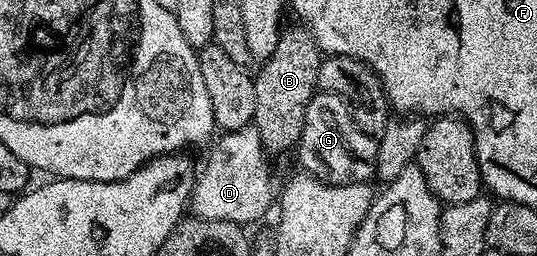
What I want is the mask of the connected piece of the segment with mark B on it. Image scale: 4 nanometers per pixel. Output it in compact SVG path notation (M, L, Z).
M299 23L294 24L291 26L288 24L280 32L279 42L273 51L273 55L269 55L269 59L258 66L259 73L256 72L254 74L257 107L255 108L253 128L258 131L264 149L271 155L275 155L275 153L287 153L290 149L292 152L292 149L298 146L301 127L305 119L305 107L309 107L309 99L313 99L313 95L319 89L317 71L319 70L321 60L320 47L306 27Z

